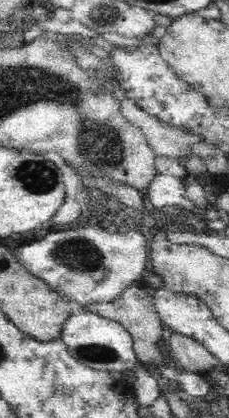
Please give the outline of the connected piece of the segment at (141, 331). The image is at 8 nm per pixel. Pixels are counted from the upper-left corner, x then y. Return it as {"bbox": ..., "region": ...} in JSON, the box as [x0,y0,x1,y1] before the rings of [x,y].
{"bbox":[83,281,168,369],"region":[[[139,281],[128,286],[113,302],[102,302],[97,304],[88,304],[83,306],[85,310],[98,314],[103,318],[109,318],[115,322],[121,323],[125,330],[130,332],[134,341],[135,353],[137,359],[150,369],[157,368],[159,365],[168,365],[168,360],[163,356],[163,352],[157,346],[158,340],[164,335],[164,323],[160,319],[156,308],[154,307],[154,295],[144,282]]]}

